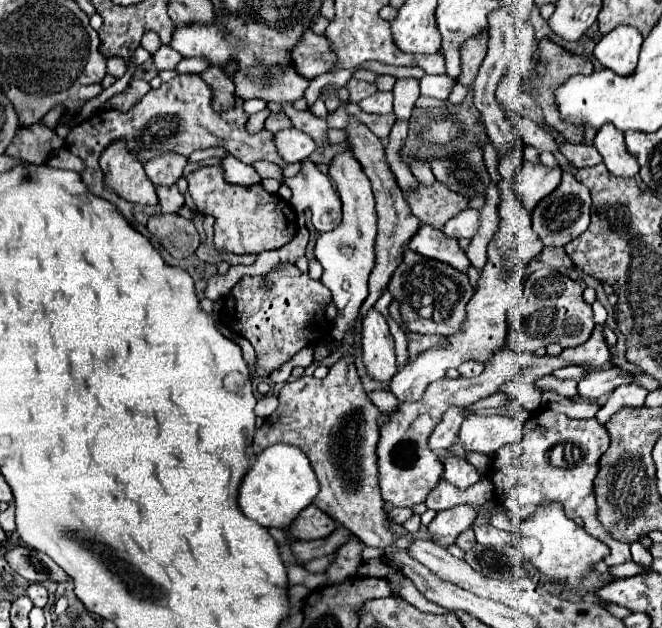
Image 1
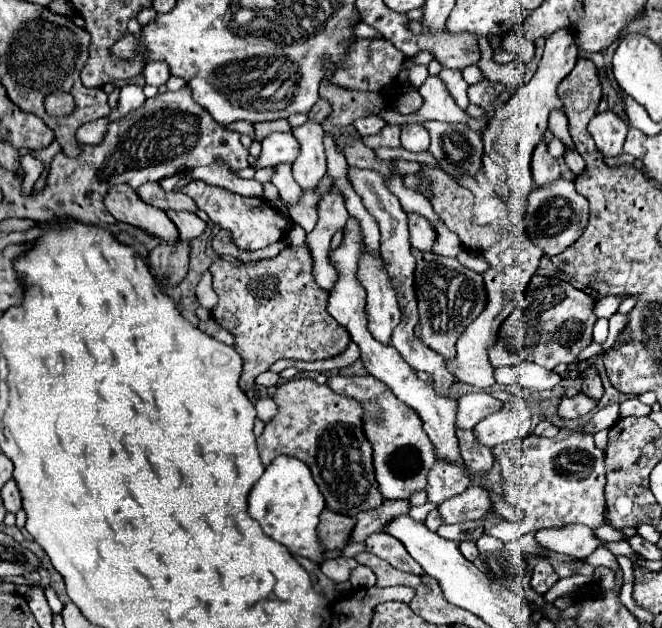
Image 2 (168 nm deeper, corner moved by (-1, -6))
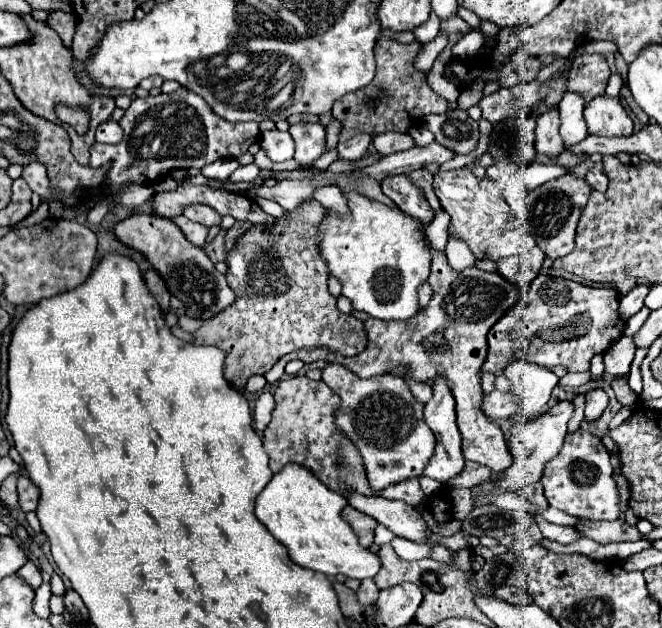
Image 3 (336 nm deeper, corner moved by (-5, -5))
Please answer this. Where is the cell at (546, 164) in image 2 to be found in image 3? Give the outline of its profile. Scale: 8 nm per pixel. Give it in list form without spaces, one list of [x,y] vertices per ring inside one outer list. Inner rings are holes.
[[[543,109],[543,113],[537,117],[535,127],[535,149],[541,155],[547,155],[555,159],[559,153],[563,153],[563,141],[557,133],[559,129],[559,113],[557,109]]]

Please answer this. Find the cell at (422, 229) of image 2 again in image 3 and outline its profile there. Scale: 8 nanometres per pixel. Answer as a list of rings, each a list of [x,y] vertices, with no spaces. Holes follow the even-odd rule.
[[[395,175],[395,177],[387,177],[381,183],[383,193],[395,201],[395,205],[411,215],[413,219],[417,219],[419,223],[431,223],[433,221],[433,209],[429,207],[425,195],[421,189],[417,189],[415,185],[409,183],[407,175]]]

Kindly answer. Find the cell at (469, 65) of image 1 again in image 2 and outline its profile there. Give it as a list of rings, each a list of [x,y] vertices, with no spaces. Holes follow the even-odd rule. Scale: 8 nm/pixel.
[[[483,80],[483,82],[477,84],[477,86],[469,86],[469,100],[471,100],[471,104],[481,106],[481,108],[485,108],[487,112],[491,112],[491,110],[493,110],[493,102],[497,100],[497,96],[499,96],[503,88],[505,89],[506,86],[503,86],[501,83]]]

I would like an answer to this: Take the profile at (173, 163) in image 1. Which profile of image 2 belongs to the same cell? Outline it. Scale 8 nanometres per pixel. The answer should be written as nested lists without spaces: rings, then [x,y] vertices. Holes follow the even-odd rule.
[[[147,182],[137,188],[137,196],[159,210],[185,210],[185,212],[197,212],[197,204],[183,194],[177,192],[165,192],[159,182]]]

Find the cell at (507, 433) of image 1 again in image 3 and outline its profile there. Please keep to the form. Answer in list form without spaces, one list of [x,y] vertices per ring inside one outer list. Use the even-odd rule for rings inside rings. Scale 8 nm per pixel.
[[[513,361],[503,373],[511,381],[513,395],[521,401],[515,415],[539,415],[543,411],[543,405],[547,405],[553,387],[559,383],[559,377],[553,371],[529,361]]]

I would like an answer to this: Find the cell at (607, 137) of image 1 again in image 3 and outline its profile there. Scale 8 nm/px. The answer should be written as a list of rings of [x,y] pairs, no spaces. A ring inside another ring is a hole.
[[[595,97],[585,105],[585,121],[591,135],[627,137],[633,133],[633,121],[619,103],[619,97]]]

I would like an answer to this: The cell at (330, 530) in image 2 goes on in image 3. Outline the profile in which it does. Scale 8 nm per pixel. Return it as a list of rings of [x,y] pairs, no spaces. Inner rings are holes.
[[[349,505],[341,511],[341,517],[343,517],[343,519],[351,525],[351,529],[355,531],[355,535],[357,535],[357,539],[359,539],[359,545],[363,545],[363,547],[373,545],[373,529],[375,529],[375,525],[377,525],[375,519],[371,519],[371,517],[365,515],[365,513],[359,513],[357,509],[353,509],[353,507],[349,507]]]

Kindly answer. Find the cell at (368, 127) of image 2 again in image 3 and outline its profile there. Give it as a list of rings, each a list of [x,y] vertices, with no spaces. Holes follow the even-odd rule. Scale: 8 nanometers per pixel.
[[[359,133],[359,135],[347,139],[345,143],[339,143],[339,145],[337,145],[339,159],[345,159],[345,161],[359,161],[359,159],[367,153],[367,147],[369,147],[371,139],[373,139],[373,135]]]

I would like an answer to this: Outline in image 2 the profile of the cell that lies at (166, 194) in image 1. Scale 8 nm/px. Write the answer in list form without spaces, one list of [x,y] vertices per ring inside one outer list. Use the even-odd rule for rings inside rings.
[[[167,212],[167,216],[177,224],[179,238],[183,242],[189,242],[189,240],[201,236],[207,228],[207,224],[197,214],[191,214],[191,212]]]

